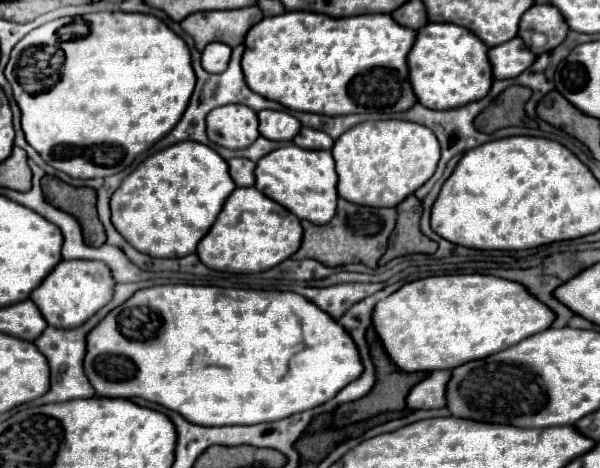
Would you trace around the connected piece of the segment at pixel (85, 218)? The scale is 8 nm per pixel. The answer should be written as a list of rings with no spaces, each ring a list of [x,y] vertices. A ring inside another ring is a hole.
[[[45,176],[43,194],[51,206],[77,218],[77,222],[83,228],[85,244],[101,246],[105,242],[105,230],[97,218],[97,208],[95,208],[97,192],[93,188],[73,188],[69,184],[63,184],[59,178]]]

